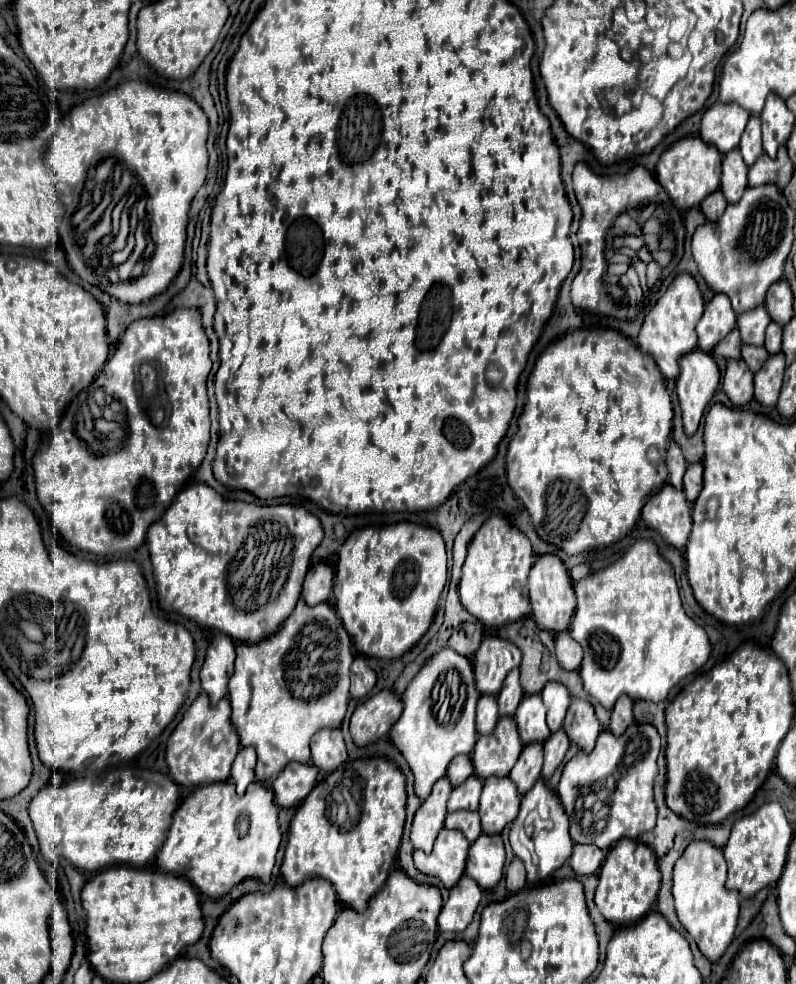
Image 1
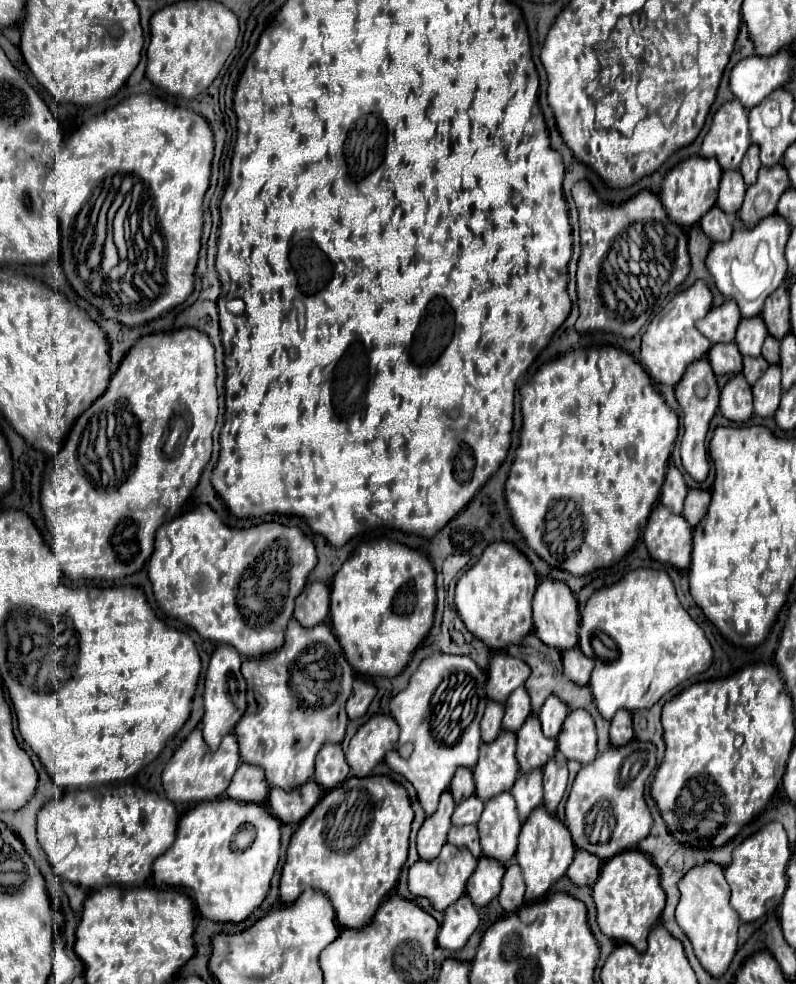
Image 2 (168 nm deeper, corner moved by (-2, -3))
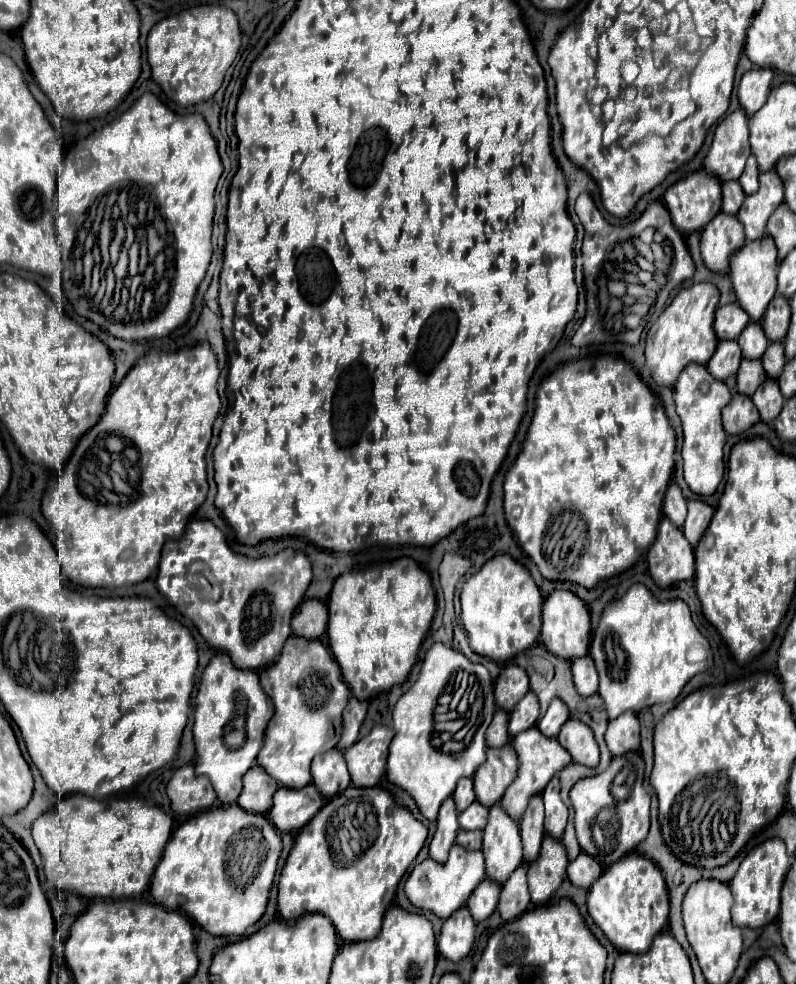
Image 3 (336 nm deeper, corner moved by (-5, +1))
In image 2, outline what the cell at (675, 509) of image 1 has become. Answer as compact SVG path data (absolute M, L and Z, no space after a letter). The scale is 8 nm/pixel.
M658 504L644 530L644 542L652 560L686 570L692 554L692 530L684 516Z

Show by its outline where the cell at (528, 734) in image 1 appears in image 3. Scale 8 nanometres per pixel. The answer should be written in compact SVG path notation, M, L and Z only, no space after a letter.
M531 726L523 732L519 732L513 740L511 740L515 752L519 754L519 772L517 772L517 778L515 782L507 788L507 792L503 794L501 798L501 804L503 808L507 808L507 812L513 816L513 818L521 818L525 808L527 808L527 802L533 794L539 794L543 792L543 788L547 786L547 782L561 770L565 768L567 764L571 764L571 756L569 752L555 740L555 738L549 738L545 734L539 732L537 726Z

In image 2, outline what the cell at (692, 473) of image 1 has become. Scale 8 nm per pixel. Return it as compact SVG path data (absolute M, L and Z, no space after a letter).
M690 490L684 504L684 518L688 520L690 528L696 528L696 524L706 516L710 504L710 492L706 490Z

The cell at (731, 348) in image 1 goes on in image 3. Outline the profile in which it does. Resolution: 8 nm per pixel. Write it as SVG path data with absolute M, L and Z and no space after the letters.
M721 340L717 344L715 354L707 362L707 370L717 380L727 380L729 376L735 376L739 370L739 364L743 360L741 348L735 340Z

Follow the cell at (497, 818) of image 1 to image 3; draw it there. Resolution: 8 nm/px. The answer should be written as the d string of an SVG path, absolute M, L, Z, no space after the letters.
M501 804L489 808L487 826L483 828L483 854L487 876L499 884L503 884L511 872L523 864L521 826Z

